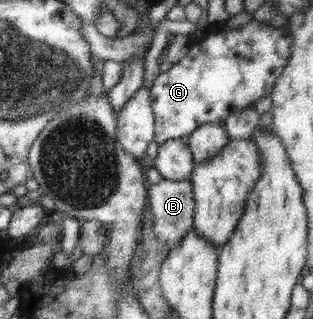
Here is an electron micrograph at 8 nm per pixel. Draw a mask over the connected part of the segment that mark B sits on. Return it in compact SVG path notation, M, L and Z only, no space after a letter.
M163 178L158 183L151 185L148 191L148 210L154 217L154 233L169 248L175 247L186 233L194 226L194 196L189 179Z

